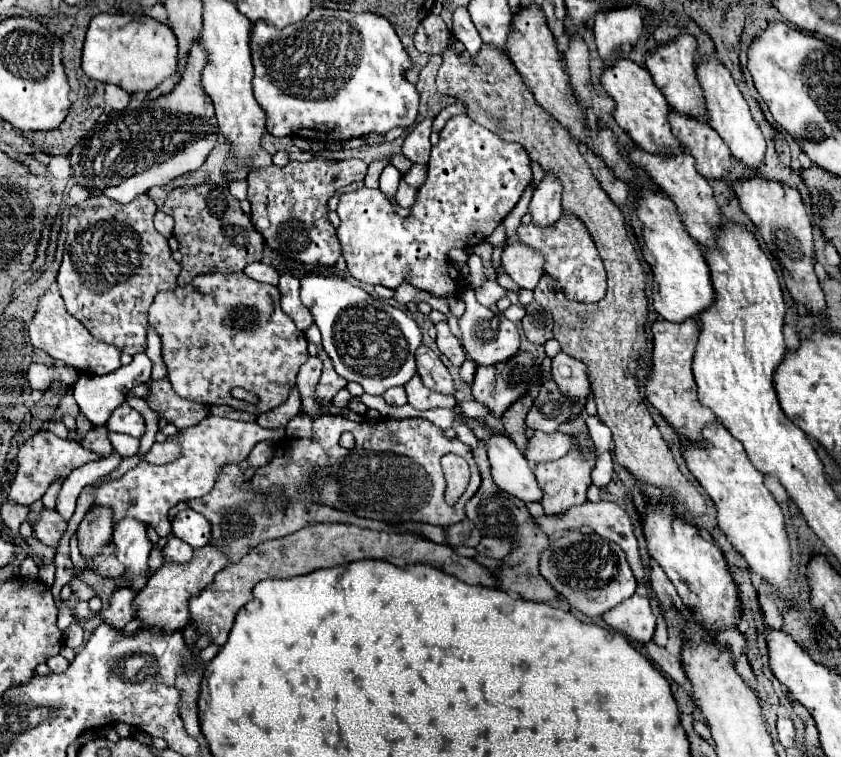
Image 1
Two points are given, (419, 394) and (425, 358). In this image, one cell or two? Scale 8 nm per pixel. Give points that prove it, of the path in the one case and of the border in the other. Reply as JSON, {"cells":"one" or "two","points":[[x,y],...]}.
{"cells":"two","points":[[417,373],[426,388],[454,397]]}

